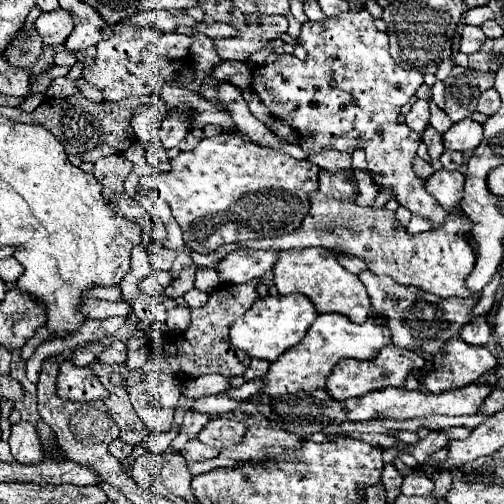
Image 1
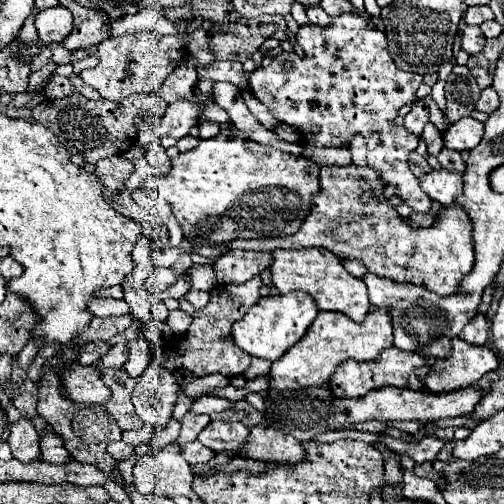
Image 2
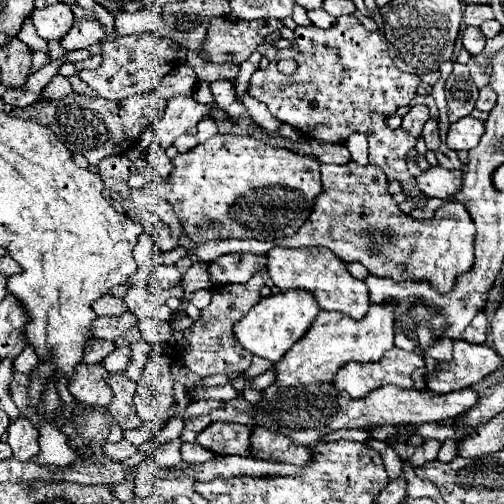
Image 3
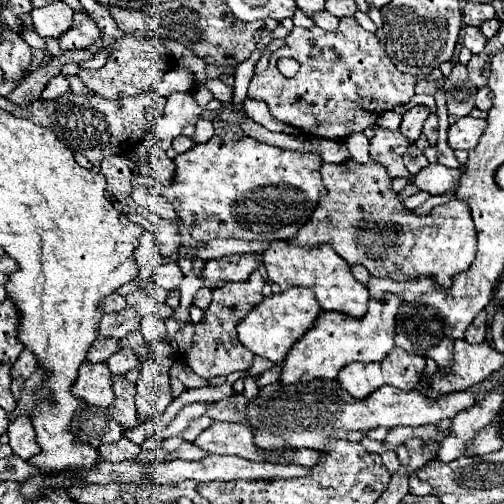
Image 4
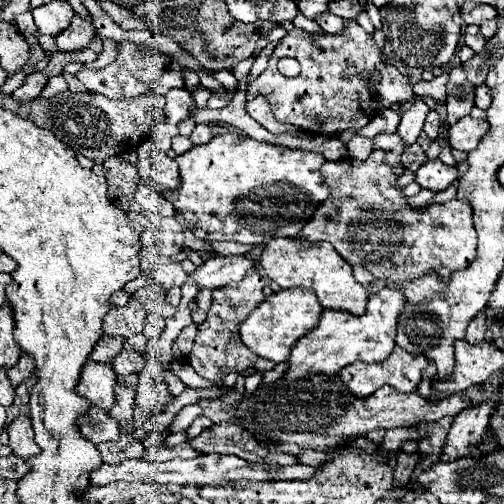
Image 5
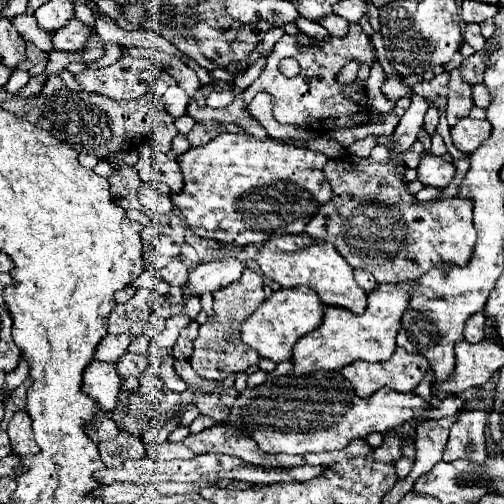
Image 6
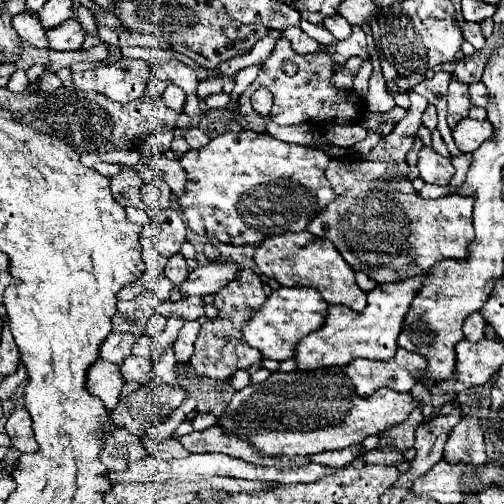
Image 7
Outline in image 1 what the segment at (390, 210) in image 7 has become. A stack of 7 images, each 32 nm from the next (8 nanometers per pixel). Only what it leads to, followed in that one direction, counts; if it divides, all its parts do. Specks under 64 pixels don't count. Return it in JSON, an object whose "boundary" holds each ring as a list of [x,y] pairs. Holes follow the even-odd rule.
{"boundary":[[[416,100],[410,108],[410,112],[406,114],[406,124],[412,128],[412,130],[418,130],[422,132],[426,126],[428,126],[428,120],[430,120],[430,110],[428,110],[428,102],[426,100]],[[320,170],[318,190],[310,194],[310,212],[302,224],[290,232],[276,238],[240,242],[240,248],[262,248],[262,250],[290,250],[290,248],[308,248],[324,246],[338,252],[348,252],[362,258],[368,264],[368,270],[378,276],[390,276],[394,282],[404,286],[414,286],[436,296],[474,296],[468,290],[466,278],[474,268],[474,250],[468,240],[472,222],[462,214],[448,214],[444,228],[428,230],[422,234],[408,234],[404,228],[394,228],[394,214],[386,208],[360,208],[354,204],[356,190],[348,180],[348,172],[326,172]]]}

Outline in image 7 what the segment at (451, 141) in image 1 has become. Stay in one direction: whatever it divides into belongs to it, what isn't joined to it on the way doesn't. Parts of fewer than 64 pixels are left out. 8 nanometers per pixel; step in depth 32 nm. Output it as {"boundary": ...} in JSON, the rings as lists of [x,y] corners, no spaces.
{"boundary":[[[464,118],[452,130],[452,138],[460,152],[474,152],[490,136],[492,136],[492,124],[488,120]]]}

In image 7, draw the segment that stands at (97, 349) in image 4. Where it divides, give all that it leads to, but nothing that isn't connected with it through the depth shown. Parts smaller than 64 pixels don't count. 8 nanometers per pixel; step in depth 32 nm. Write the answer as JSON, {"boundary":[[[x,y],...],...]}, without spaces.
{"boundary":[[[108,334],[106,340],[100,346],[98,358],[112,362],[112,364],[120,364],[120,360],[124,360],[124,356],[130,356],[130,348],[136,342],[136,334]]]}

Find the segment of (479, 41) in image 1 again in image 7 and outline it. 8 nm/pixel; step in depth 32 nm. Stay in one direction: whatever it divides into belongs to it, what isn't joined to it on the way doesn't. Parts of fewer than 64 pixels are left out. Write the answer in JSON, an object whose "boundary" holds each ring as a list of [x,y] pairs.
{"boundary":[[[462,24],[462,32],[464,32],[464,40],[470,42],[476,50],[480,50],[484,46],[484,36],[480,32],[480,24]]]}

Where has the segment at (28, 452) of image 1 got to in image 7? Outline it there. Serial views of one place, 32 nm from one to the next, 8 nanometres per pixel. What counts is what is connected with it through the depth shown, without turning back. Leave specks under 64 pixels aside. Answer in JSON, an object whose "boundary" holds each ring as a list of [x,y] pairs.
{"boundary":[[[18,408],[12,412],[12,416],[6,422],[6,432],[12,440],[12,448],[16,448],[18,452],[32,454],[38,450],[38,444],[34,440],[34,432],[32,432],[32,420],[24,408]]]}

